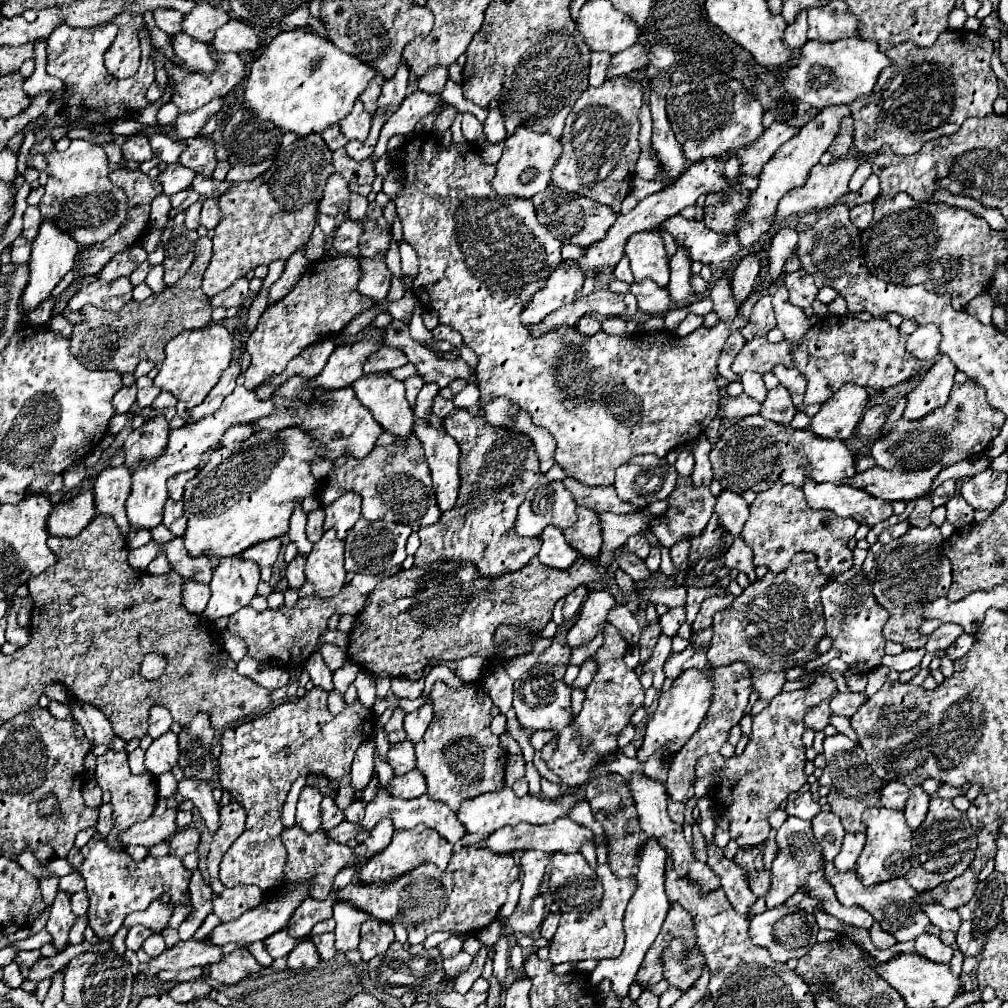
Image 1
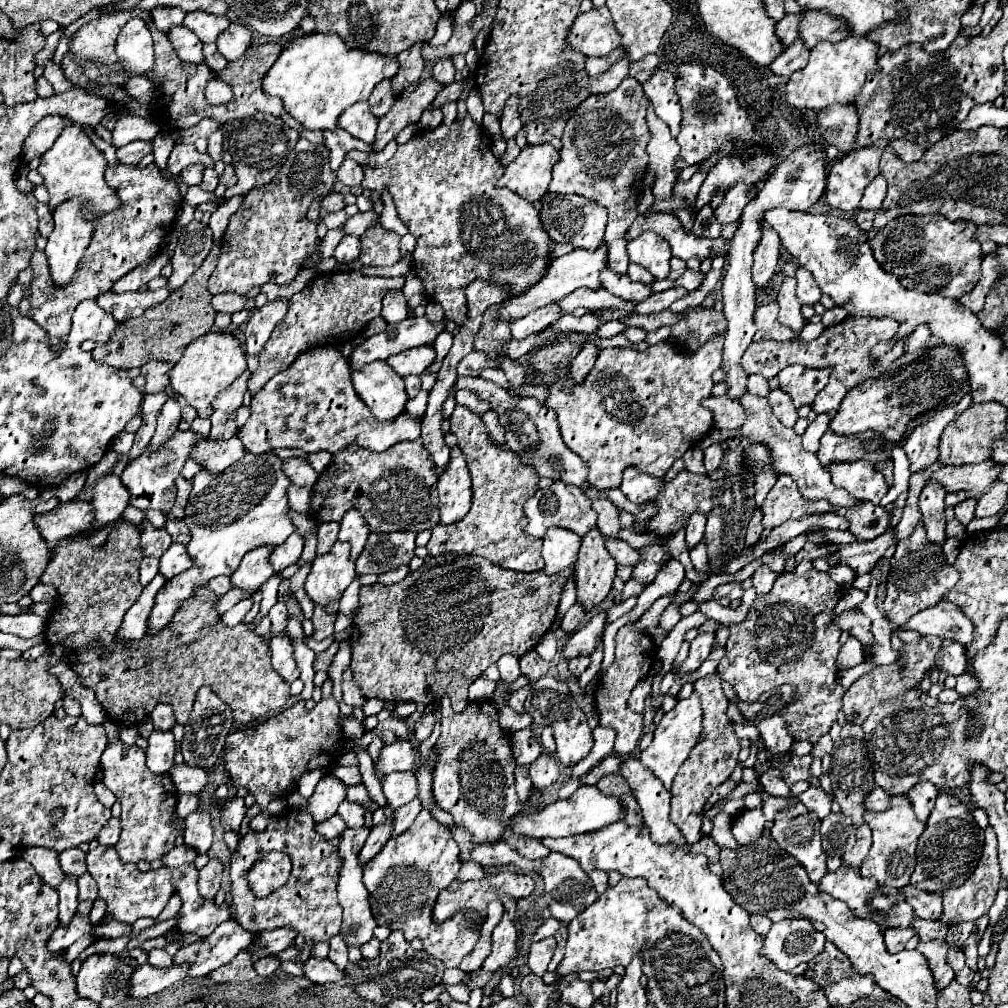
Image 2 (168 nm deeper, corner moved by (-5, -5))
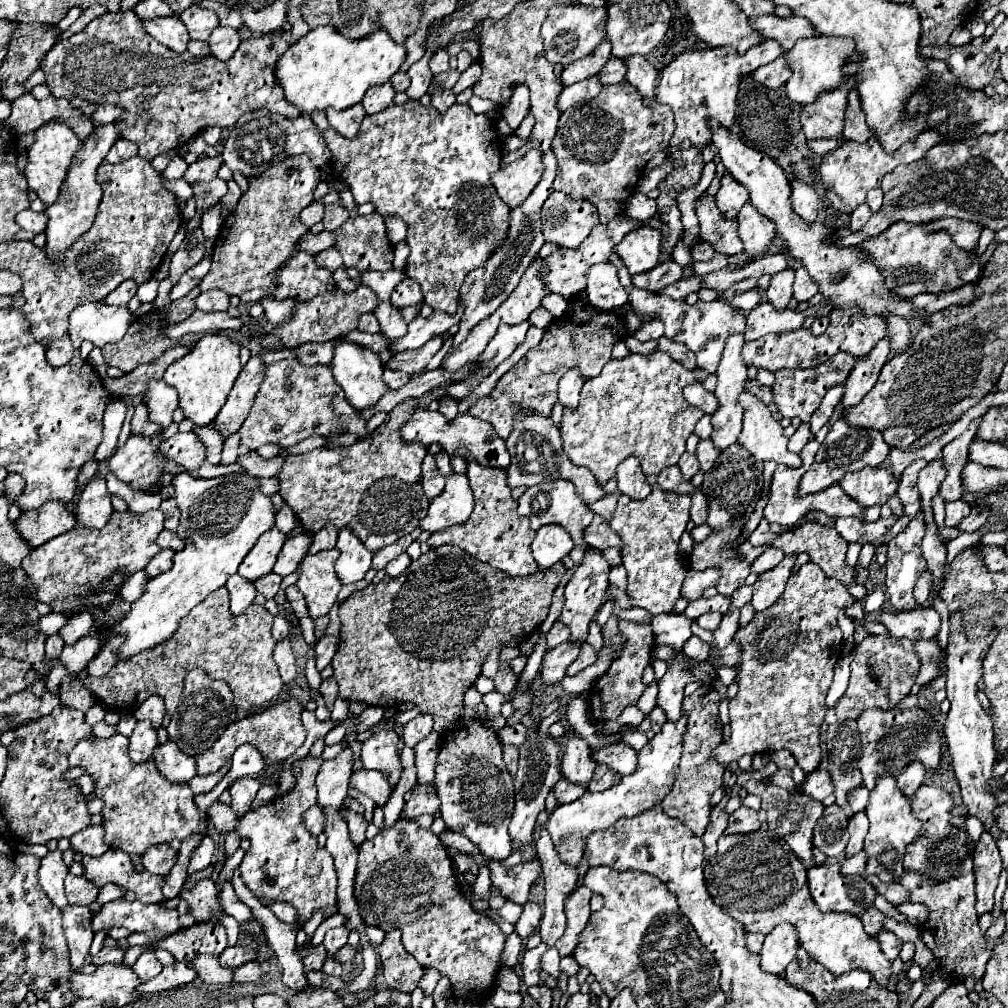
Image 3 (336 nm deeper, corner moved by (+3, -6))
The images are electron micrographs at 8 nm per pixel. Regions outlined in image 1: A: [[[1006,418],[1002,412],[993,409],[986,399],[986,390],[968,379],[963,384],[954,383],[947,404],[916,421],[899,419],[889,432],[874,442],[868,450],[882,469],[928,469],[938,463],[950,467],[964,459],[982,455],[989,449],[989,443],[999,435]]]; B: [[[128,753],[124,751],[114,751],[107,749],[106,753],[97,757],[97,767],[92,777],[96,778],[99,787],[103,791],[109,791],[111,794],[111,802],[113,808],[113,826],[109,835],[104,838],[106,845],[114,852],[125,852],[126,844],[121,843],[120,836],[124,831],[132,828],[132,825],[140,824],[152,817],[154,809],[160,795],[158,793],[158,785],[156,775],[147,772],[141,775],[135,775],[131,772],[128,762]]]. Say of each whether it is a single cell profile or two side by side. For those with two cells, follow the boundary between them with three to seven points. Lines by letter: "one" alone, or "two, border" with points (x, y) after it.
A: one
B: one

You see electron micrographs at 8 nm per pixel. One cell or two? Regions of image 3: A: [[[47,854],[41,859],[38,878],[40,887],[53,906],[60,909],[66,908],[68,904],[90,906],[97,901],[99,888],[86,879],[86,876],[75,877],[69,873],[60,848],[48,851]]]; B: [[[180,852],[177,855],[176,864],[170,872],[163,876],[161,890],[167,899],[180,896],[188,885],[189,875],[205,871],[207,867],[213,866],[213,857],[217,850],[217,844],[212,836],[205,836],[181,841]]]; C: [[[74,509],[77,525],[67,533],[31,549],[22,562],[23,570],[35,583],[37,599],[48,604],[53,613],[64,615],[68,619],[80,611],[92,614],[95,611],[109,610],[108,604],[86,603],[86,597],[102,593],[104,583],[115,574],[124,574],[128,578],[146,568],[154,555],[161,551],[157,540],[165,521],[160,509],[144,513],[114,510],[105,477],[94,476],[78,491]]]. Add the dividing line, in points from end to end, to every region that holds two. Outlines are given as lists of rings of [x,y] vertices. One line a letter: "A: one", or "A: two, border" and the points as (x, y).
A: two, border (68, 873), (64, 878), (64, 893), (69, 903)
B: two, border (199, 839), (198, 844), (189, 856), (186, 868), (188, 875)
C: two, border (114, 510), (100, 528), (90, 528), (82, 524), (77, 525)

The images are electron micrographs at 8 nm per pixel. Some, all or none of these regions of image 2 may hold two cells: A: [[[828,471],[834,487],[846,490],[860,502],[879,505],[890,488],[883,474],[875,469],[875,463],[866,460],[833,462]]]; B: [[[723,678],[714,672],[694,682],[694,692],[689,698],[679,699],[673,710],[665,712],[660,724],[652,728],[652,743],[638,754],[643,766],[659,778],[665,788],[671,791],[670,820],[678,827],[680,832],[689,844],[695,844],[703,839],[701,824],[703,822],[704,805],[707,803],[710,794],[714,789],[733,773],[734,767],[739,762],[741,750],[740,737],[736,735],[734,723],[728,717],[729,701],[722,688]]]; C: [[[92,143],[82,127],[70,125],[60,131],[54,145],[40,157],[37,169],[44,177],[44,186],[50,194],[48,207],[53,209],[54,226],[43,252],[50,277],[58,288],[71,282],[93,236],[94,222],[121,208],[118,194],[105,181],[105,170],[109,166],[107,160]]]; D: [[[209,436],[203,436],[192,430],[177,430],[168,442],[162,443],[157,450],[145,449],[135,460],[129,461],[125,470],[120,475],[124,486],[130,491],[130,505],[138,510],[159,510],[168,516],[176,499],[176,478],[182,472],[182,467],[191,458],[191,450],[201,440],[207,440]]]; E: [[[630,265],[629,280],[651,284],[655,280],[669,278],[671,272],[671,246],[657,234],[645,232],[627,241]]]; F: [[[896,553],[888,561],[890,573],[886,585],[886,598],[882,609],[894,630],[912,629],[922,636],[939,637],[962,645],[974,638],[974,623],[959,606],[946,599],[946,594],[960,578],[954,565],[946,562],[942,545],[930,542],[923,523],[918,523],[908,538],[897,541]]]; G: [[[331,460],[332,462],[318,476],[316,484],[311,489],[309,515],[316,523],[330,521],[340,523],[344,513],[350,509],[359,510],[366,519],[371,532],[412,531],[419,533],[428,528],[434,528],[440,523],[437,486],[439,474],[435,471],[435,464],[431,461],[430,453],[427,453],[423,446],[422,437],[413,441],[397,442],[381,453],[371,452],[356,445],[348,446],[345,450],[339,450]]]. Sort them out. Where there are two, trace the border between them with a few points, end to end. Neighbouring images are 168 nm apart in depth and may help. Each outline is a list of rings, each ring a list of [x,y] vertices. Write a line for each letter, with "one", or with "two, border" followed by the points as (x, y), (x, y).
A: one
B: two, border (694, 691), (700, 700), (702, 729), (697, 742), (677, 769), (670, 788)
C: two, border (53, 209), (62, 201), (80, 198), (82, 200), (83, 217), (93, 222)
D: one
E: two, border (630, 263), (635, 262), (642, 265), (655, 279)
F: two, border (945, 597), (935, 604), (917, 611), (904, 624), (903, 628)
G: one

